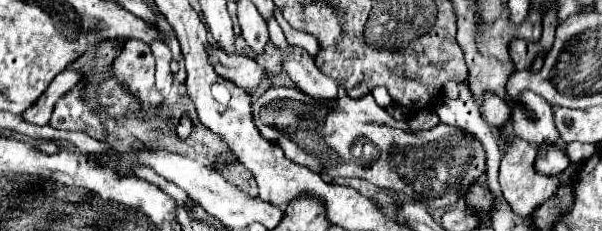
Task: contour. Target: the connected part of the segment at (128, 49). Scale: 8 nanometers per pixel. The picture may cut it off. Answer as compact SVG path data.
M128 40L122 54L114 60L112 72L138 98L142 108L150 110L162 102L154 86L154 54L148 44Z

